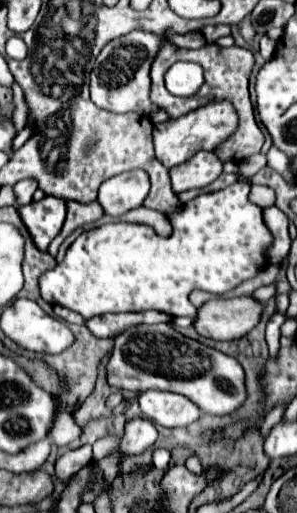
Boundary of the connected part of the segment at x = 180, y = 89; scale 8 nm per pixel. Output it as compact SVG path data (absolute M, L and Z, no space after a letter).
M178 61L174 63L166 75L166 89L176 97L192 97L204 83L204 71L198 63Z

